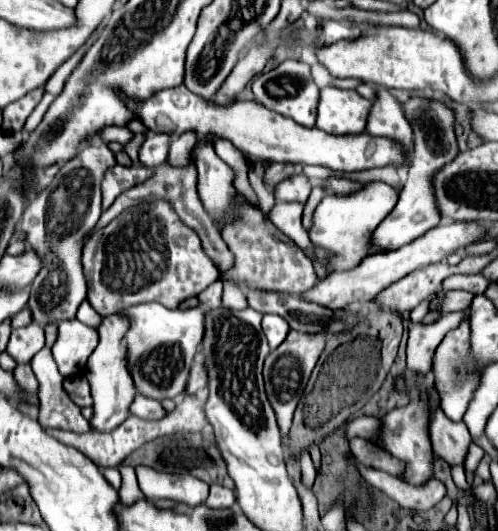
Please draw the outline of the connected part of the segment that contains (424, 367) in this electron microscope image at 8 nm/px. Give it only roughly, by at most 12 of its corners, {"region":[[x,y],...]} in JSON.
{"region":[[467,312],[409,322],[407,368],[431,372],[433,348]]}

